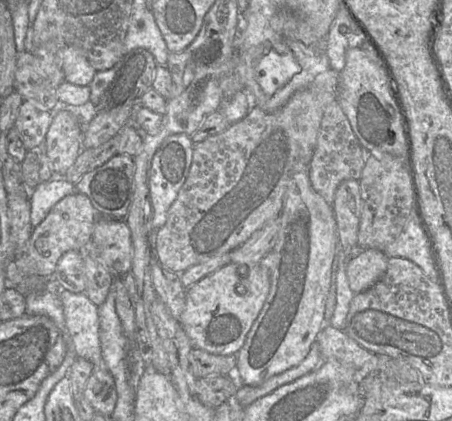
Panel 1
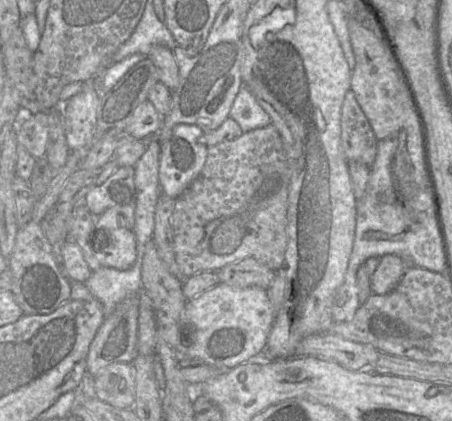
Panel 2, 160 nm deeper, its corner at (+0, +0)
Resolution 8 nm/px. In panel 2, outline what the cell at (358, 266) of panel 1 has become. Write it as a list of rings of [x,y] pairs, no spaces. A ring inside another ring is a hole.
[[[387,254],[380,257],[370,279],[373,294],[383,295],[391,292],[399,283],[406,268],[407,263],[397,255]]]

